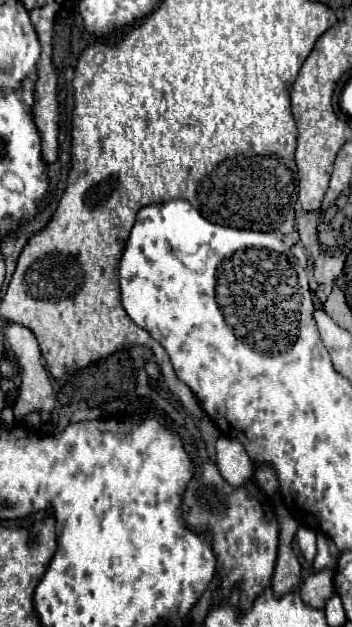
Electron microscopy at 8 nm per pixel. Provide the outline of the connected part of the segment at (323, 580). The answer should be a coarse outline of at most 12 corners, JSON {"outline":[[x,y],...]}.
{"outline":[[333,570],[311,574],[301,584],[307,606],[325,608],[333,596]]}

